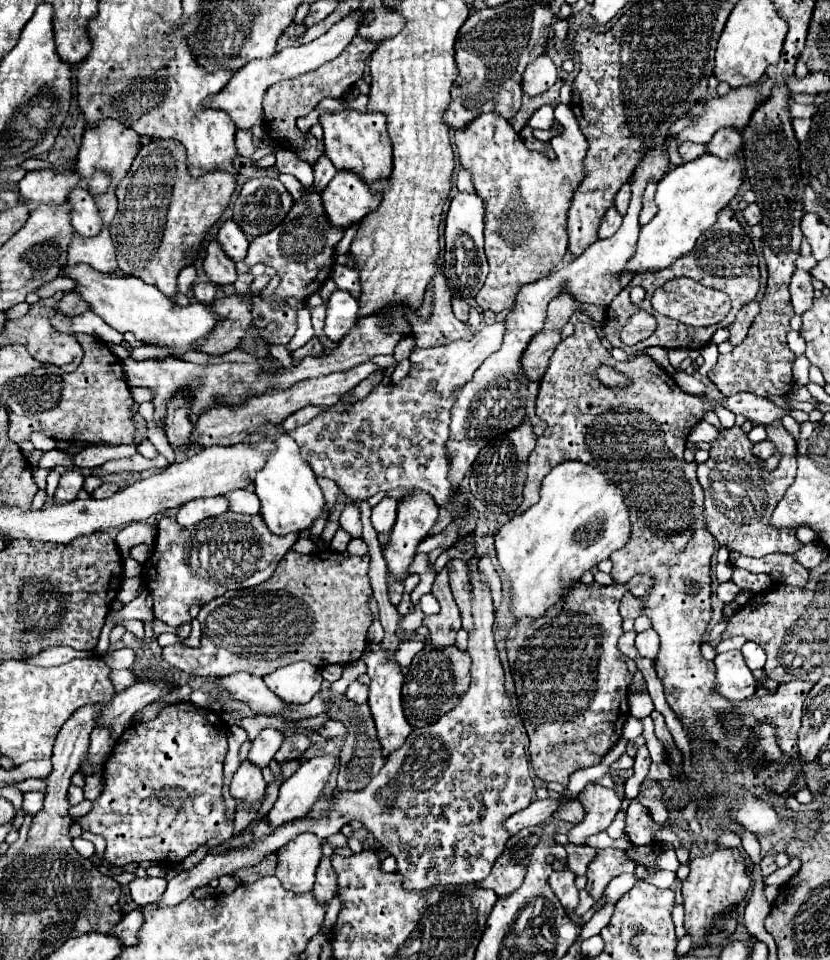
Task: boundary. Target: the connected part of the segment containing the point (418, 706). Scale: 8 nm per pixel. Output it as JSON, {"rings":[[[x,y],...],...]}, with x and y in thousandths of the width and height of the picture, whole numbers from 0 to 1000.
{"rings":[[[519,669],[512,671],[507,679],[498,685],[493,700],[488,702],[486,713],[486,740],[498,758],[510,758],[514,754],[522,754],[541,742],[551,729],[563,721],[567,710],[567,683],[563,677],[553,677],[551,673],[536,673],[524,675]]]}

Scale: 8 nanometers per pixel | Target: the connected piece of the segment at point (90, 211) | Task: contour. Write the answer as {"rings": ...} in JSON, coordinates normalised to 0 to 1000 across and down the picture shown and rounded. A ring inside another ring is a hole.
{"rings":[[[100,194],[83,198],[81,210],[86,213],[86,233],[98,246],[114,246],[122,240],[122,227],[117,223],[110,202]]]}

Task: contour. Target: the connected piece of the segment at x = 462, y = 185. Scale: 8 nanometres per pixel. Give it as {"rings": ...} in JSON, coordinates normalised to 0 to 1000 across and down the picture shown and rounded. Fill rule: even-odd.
{"rings":[[[558,173],[551,179],[551,196],[555,200],[572,200],[570,188],[567,188],[567,179],[563,179],[563,175],[558,175]]]}

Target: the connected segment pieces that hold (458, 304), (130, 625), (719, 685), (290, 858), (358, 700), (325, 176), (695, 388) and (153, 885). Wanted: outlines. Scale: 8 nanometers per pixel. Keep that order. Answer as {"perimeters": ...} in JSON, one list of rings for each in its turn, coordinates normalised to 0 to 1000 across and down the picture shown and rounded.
{"perimeters":[[[[546,310],[546,313],[543,313],[543,317],[546,317],[546,327],[548,327],[555,335],[563,335],[565,317],[563,317],[558,310]]],[[[139,646],[139,652],[148,652],[148,654],[153,654],[155,658],[160,658],[167,667],[172,665],[172,648],[170,646]]],[[[890,677],[864,681],[859,690],[861,690],[861,717],[859,717],[861,723],[876,727],[878,731],[893,731],[910,721],[912,708],[907,706],[907,700],[900,696],[895,681]]],[[[365,867],[334,885],[336,890],[334,915],[339,917],[341,925],[355,931],[365,931],[377,925],[380,906],[384,896],[389,894],[387,881],[389,875],[382,869]]],[[[428,708],[428,710],[420,713],[420,719],[418,719],[416,725],[418,725],[418,729],[423,729],[428,733],[440,733],[442,731],[442,721],[445,721],[445,717]]],[[[394,160],[387,163],[377,171],[377,177],[380,177],[380,190],[377,190],[377,194],[384,196],[384,198],[389,198],[399,190],[399,185],[404,183],[404,179],[406,179],[406,175],[399,171],[399,167],[394,165]]],[[[813,388],[811,392],[813,392],[816,402],[820,402],[825,408],[833,408],[833,410],[840,410],[840,413],[849,410],[849,400],[847,400],[847,398],[842,398],[840,394],[835,394],[833,390],[825,390],[825,388]]],[[[163,915],[158,921],[155,921],[155,927],[158,927],[158,935],[163,942],[172,944],[172,942],[182,942],[187,938],[192,938],[192,933],[199,929],[199,915]]]]}

